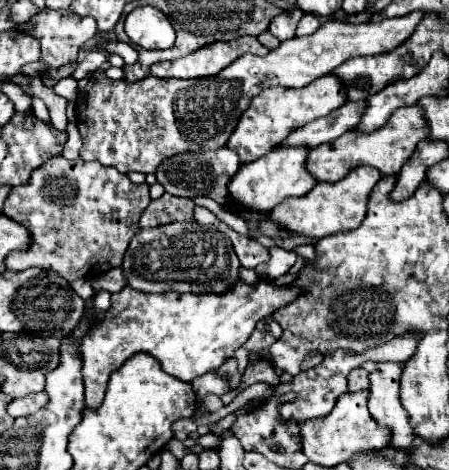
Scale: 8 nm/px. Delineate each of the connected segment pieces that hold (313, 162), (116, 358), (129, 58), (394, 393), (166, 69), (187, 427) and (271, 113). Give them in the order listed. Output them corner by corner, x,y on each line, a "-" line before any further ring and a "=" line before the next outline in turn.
419,105
401,107
393,111
389,121
373,133
349,131
349,135
341,135
335,141
313,147
307,157
307,169
311,171
313,177
317,177
317,181
329,181
329,183
339,181
359,165
371,165
379,169
383,175
397,175
405,165
405,161
409,159
409,155
415,151
417,143
423,141
427,135
429,135
429,123
423,115
423,109
=
237,281
225,293
141,293
131,287
111,295
111,307
99,323
89,327
81,343
83,351
83,381
85,381
85,407
95,409
105,395
107,379
135,353
149,353
159,359
161,367
191,383
195,377
215,371
235,351
245,345
255,331
255,323
271,317
279,307
295,301
303,291
295,285
275,285
273,281
255,281
247,285
=
121,41
107,43
107,45
105,45
105,51
117,53
117,55
125,59
125,64
127,65
133,65
133,63
138,61
138,53
129,43
121,43
=
377,363
377,371
369,375
369,411
373,419
377,419
377,423
393,427
393,447
407,447
413,439
413,431
409,431
409,415
405,415
405,409
401,407
399,399
401,371
401,363
=
239,37
233,41
215,41
201,47
197,53
181,57
177,61
161,61
151,65
155,77
179,77
179,79
203,79
215,77
235,59
245,53
267,55
269,49
263,47
257,37
=
181,419
181,421
175,421
175,423
173,423
173,435
175,435
177,439
181,439
181,441
187,439
191,431
193,431
191,419
=
325,75
325,79
317,79
317,83
309,83
309,87
303,87
301,91
285,87
265,89
261,91
261,95
257,95
257,99
253,99
245,115
241,115
237,127
233,129
233,135
229,137
227,147
237,151
241,163
251,163
261,155
269,153
271,149
279,147
289,137
291,131
311,123
313,119
329,115
345,101
347,91
337,75

